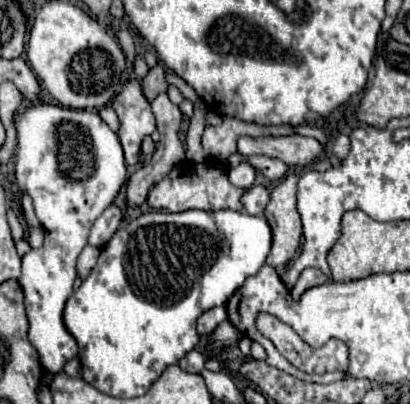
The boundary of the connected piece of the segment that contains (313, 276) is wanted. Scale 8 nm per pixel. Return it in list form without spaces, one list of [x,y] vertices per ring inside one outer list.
[[[306,268],[302,274],[300,274],[300,278],[298,278],[298,282],[296,282],[296,286],[292,288],[292,298],[294,300],[298,300],[308,288],[312,288],[312,286],[320,286],[320,284],[324,284],[328,278],[326,278],[326,274],[322,274],[322,270],[318,270],[318,268]]]

